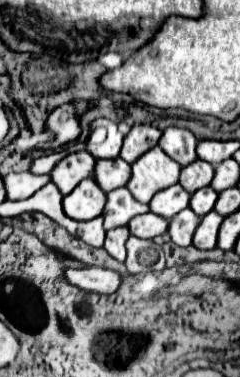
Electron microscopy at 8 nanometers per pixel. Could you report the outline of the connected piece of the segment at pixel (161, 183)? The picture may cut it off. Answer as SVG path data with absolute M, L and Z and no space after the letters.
M161 147L147 151L131 167L133 175L127 189L141 203L149 203L155 193L179 183L181 165L173 161Z

